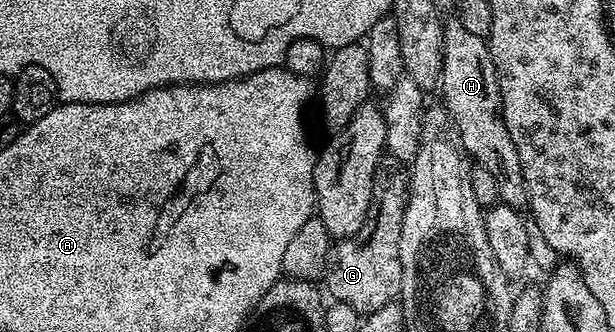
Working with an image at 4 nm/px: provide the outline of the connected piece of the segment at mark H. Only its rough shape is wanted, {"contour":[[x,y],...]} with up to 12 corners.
{"contour":[[444,22],[444,102],[503,205],[527,207],[485,38]]}

